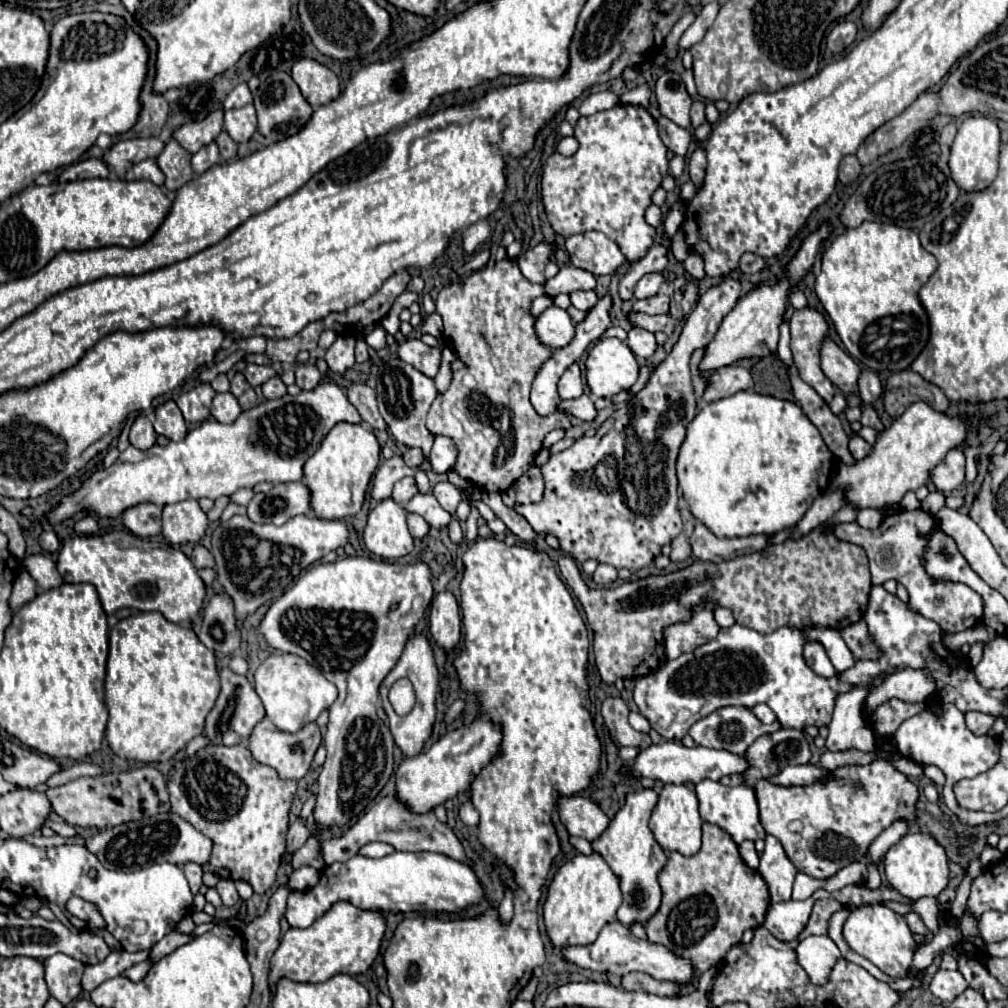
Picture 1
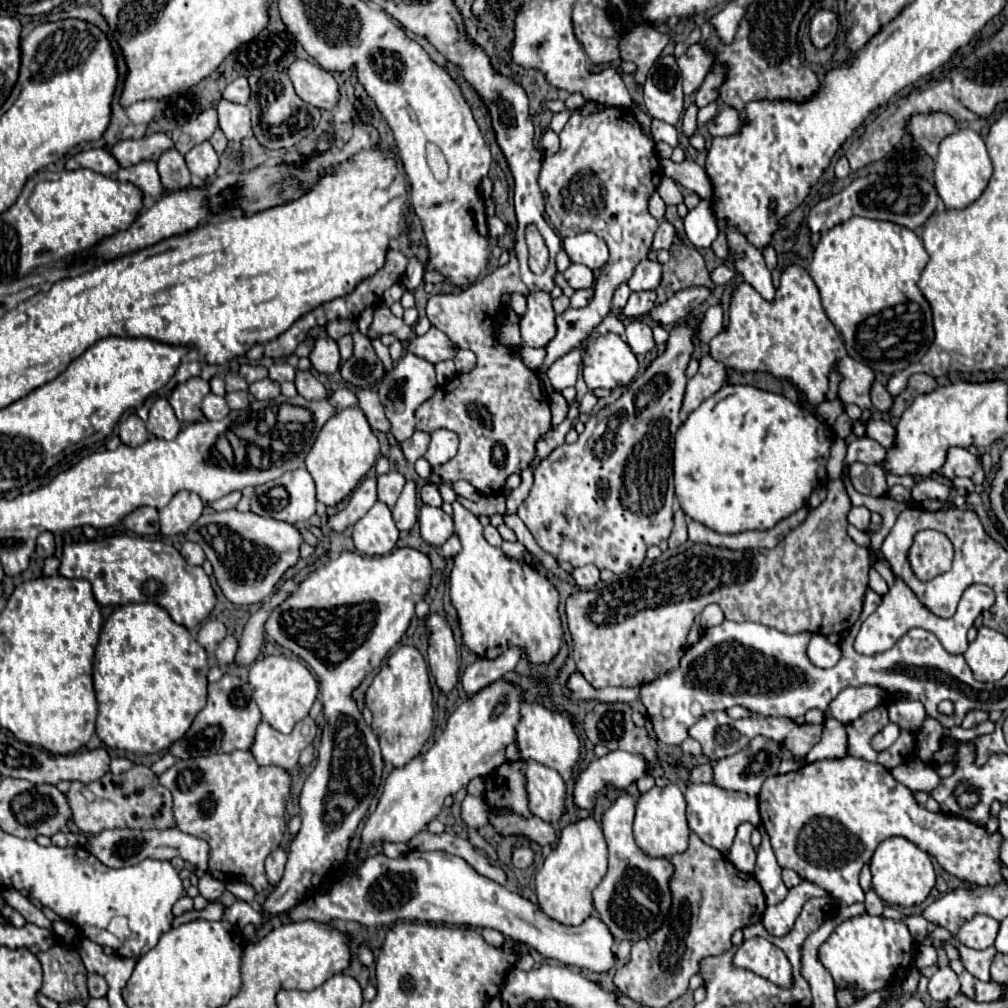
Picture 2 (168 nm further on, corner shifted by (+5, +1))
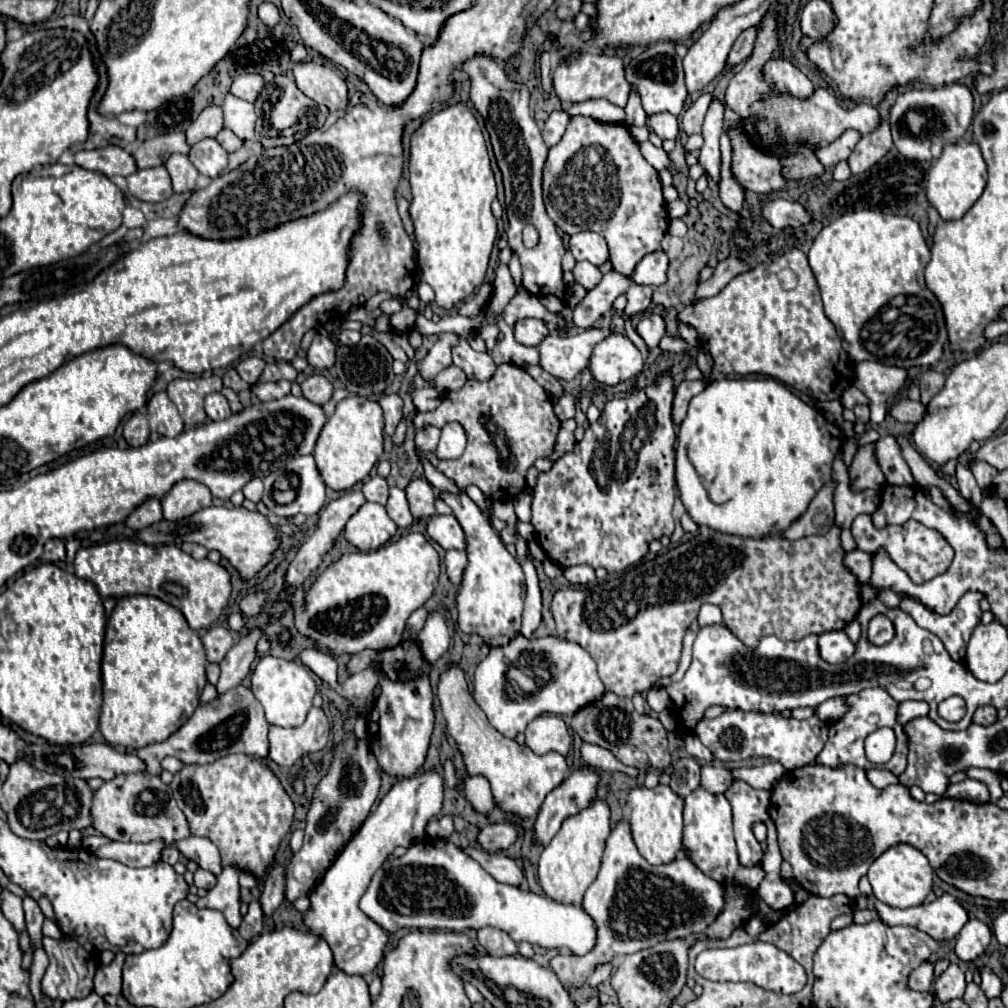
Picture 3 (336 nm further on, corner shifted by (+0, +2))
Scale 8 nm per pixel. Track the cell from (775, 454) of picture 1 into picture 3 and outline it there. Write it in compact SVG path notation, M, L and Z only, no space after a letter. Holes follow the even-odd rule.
M722 379L722 381L710 381L708 387L696 395L690 401L690 409L686 419L682 421L680 433L678 433L678 445L676 445L676 485L680 491L680 499L688 511L688 515L698 523L698 525L708 525L716 531L738 535L738 537L752 537L760 539L766 535L774 535L780 529L786 529L796 517L800 517L806 509L810 499L816 495L816 491L830 481L832 473L832 461L836 453L840 451L844 443L844 433L826 421L826 417L812 405L806 405L802 399L798 399L790 389L786 389L784 383L774 381L774 379Z

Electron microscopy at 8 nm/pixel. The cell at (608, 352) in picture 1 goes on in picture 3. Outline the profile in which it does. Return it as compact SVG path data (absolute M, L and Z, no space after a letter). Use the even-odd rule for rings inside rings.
M612 333L602 339L590 357L590 371L600 385L618 385L642 371L642 355L626 335Z

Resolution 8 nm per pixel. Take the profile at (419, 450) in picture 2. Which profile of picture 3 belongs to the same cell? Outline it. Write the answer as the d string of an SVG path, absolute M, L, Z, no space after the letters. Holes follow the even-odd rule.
M424 427L422 431L416 433L416 447L422 451L422 453L432 453L438 445L438 439L440 439L440 429L438 427Z

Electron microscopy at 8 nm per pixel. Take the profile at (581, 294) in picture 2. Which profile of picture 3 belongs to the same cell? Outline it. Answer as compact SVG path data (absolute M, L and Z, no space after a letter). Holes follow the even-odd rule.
M610 271L602 277L602 281L586 293L586 297L574 307L572 321L576 327L590 329L596 319L600 319L606 311L612 309L612 303L618 295L626 293L630 287L628 277L620 277L620 273Z

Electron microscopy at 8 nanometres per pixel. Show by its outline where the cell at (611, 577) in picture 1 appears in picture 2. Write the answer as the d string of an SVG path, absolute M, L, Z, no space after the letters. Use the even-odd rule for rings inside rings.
M593 564L583 566L583 568L575 568L571 576L573 576L575 584L577 584L579 588L585 588L585 590L593 590L595 584L599 582L599 570L597 570Z

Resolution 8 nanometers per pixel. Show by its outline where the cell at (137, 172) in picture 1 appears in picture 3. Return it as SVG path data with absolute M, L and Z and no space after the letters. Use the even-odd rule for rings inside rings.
M162 165L138 169L136 173L128 175L126 181L128 181L128 193L138 197L140 201L160 203L174 193L172 185L170 185L168 171Z

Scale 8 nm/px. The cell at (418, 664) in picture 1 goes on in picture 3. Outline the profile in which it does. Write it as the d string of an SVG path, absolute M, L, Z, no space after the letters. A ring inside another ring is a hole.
M380 673L380 697L368 717L368 743L380 767L392 777L410 777L416 773L428 751L434 729L434 695L428 673L408 681L390 681Z

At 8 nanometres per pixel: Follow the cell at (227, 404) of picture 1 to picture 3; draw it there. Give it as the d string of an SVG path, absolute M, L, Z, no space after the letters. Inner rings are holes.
M210 393L206 397L206 415L212 419L212 421L222 421L222 419L228 419L232 415L230 407L228 407L228 401L224 395L220 393Z

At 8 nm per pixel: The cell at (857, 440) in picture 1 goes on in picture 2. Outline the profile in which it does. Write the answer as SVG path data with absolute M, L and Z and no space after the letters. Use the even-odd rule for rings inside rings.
M855 438L847 446L847 464L853 462L863 462L863 464L883 464L887 458L887 450L875 442L873 438Z

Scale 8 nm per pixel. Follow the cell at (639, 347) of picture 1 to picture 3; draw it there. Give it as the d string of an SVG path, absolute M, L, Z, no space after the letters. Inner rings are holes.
M648 315L648 317L644 317L644 319L638 321L636 331L644 339L644 343L646 343L648 349L656 349L658 343L660 343L660 339L666 333L664 319L660 315Z

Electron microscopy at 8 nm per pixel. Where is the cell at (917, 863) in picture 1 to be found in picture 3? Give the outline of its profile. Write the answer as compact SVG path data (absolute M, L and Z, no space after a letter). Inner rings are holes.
M900 843L884 851L868 869L868 879L874 889L874 897L886 905L898 907L898 909L908 909L914 905L922 905L926 895L932 889L932 879L934 879L934 869L930 867L926 855L918 851L912 845Z

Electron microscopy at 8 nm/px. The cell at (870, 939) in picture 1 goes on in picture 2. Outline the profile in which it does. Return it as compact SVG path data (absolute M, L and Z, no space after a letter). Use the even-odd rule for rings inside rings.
M861 914L839 924L831 932L831 936L819 948L819 962L833 976L837 990L855 984L859 996L867 996L871 992L891 986L895 974L911 966L913 950L915 950L915 940L905 924L885 920L879 916Z

